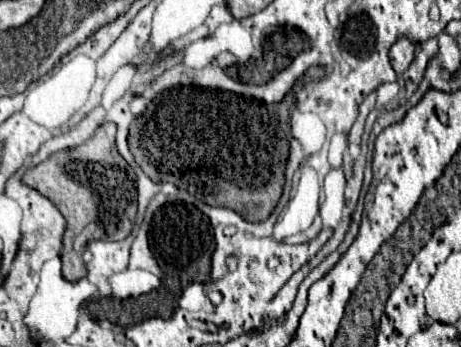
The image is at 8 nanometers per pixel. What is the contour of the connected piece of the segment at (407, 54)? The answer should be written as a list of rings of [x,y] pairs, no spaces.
[[[399,39],[391,51],[389,51],[389,57],[391,57],[391,65],[395,69],[397,75],[405,73],[411,65],[411,61],[415,59],[415,45],[409,41],[409,39]]]

